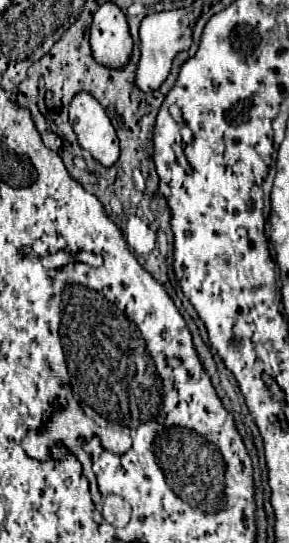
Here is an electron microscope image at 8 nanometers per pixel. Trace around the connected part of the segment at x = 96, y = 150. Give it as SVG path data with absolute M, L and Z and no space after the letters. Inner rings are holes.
M81 92L77 94L73 100L71 100L71 106L69 106L69 120L73 124L73 130L77 134L77 140L79 140L79 146L83 150L89 150L91 156L101 162L103 166L111 168L117 158L119 158L119 138L115 134L115 128L109 120L109 116L105 114L105 110L101 108L101 104L87 92Z

